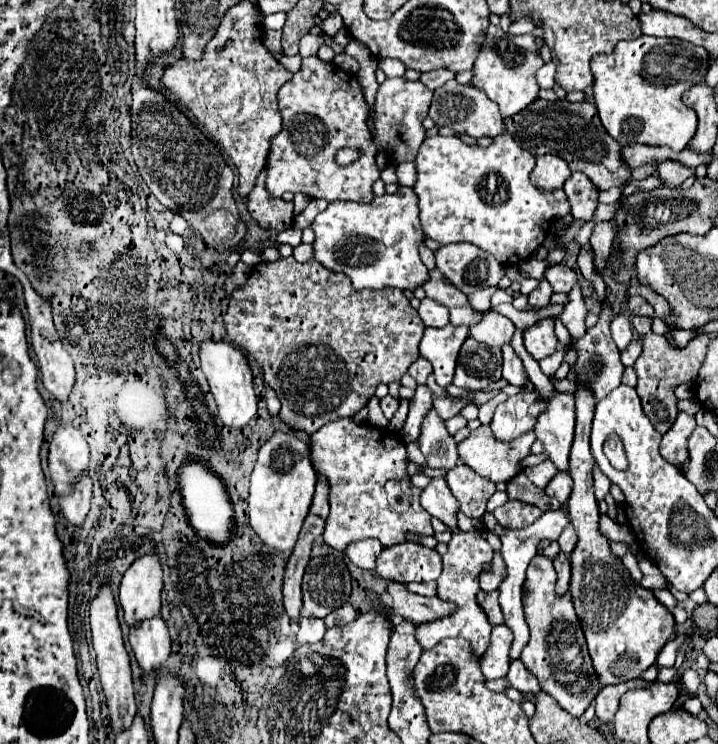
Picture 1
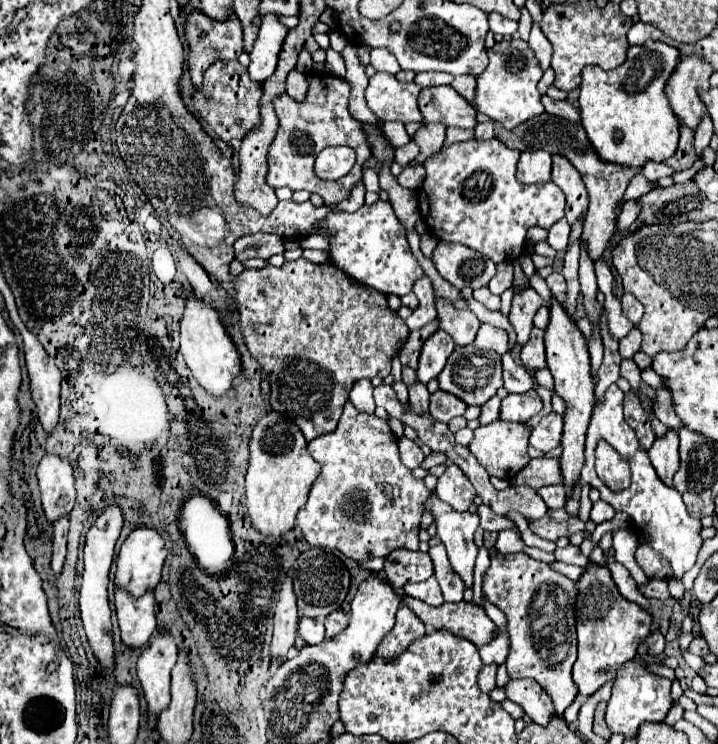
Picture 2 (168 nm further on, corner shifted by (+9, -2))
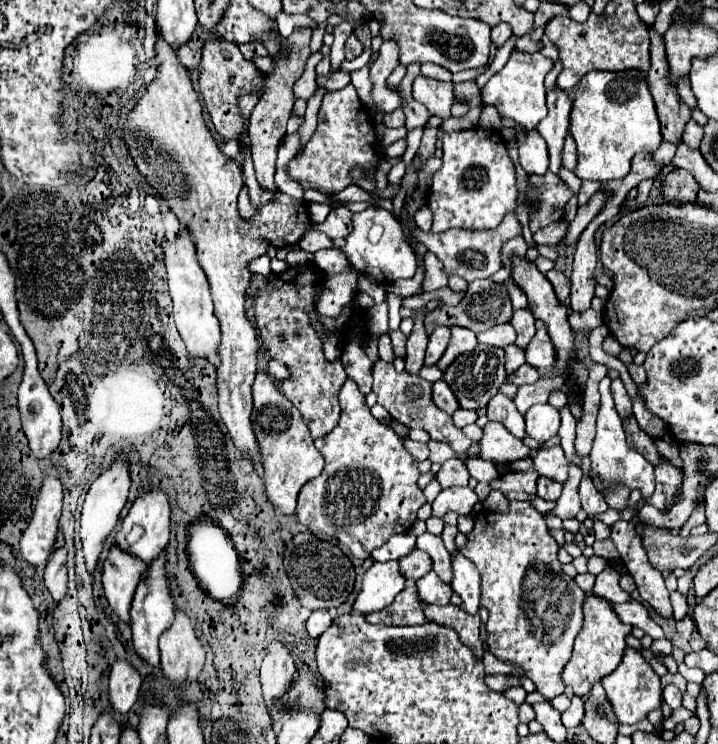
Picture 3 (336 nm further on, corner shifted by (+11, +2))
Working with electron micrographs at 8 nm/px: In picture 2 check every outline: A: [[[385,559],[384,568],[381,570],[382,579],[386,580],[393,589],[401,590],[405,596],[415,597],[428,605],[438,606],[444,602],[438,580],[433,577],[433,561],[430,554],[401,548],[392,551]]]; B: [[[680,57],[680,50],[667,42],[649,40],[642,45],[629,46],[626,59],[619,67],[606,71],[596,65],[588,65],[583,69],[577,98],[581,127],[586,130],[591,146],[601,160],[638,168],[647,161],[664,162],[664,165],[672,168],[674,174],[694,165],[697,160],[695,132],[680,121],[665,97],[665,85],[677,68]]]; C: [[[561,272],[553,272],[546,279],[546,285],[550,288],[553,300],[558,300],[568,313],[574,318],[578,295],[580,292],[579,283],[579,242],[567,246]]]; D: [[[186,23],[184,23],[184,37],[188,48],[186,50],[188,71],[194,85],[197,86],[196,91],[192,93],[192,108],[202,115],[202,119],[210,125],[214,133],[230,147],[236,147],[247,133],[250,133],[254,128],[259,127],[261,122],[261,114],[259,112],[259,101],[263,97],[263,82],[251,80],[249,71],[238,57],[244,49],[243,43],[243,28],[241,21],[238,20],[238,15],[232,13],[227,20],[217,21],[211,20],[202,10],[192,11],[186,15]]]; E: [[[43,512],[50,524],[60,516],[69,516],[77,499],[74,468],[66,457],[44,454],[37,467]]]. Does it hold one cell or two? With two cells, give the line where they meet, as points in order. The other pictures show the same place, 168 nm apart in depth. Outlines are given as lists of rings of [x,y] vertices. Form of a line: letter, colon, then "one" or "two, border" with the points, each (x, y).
A: two, border (432, 576), (430, 575), (423, 581), (407, 583), (400, 589)
B: two, border (681, 122), (679, 124), (679, 140), (676, 148), (663, 161)
C: two, border (561, 272), (566, 285), (562, 303)
D: two, border (236, 60), (218, 59), (202, 74), (200, 86), (197, 88)
E: one

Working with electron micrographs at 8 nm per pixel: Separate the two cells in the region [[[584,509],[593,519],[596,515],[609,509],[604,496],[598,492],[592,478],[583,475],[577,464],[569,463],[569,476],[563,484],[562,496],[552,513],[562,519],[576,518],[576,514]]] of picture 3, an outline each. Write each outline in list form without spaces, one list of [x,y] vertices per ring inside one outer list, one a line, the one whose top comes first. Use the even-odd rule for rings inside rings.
[[[569,463],[569,476],[563,484],[562,496],[553,509],[552,513],[562,519],[576,518],[581,510],[581,501],[578,494],[578,486],[582,479],[583,472],[577,464]]]
[[[588,475],[582,476],[578,486],[578,494],[581,501],[581,509],[588,513],[590,520],[609,509],[604,496],[598,492],[594,482],[592,482],[592,478],[588,477]]]

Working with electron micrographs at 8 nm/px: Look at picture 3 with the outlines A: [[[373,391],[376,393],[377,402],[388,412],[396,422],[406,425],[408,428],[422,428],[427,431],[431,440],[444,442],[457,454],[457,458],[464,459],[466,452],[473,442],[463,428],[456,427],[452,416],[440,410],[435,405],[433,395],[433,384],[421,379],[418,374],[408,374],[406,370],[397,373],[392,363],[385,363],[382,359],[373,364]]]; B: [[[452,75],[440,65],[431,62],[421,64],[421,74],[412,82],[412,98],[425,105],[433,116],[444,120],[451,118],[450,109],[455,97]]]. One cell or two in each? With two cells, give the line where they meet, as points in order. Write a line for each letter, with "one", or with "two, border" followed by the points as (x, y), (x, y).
A: one
B: two, border (421, 74), (436, 79), (450, 82)

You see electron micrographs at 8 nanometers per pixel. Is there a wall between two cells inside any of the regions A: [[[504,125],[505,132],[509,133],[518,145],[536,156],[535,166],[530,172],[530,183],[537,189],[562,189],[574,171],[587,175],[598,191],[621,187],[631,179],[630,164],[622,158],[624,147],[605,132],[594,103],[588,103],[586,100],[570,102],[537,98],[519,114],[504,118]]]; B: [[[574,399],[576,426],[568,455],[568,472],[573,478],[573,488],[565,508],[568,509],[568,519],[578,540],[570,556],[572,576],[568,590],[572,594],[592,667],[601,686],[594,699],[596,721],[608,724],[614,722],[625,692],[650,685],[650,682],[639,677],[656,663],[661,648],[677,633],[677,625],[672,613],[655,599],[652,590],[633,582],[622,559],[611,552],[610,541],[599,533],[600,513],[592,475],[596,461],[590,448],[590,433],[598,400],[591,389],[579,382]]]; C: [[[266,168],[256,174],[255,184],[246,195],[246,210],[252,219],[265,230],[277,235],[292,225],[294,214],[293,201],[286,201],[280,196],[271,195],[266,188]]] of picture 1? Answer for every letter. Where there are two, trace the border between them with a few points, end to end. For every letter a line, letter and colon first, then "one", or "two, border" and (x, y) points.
A: two, border (536, 156), (546, 153), (557, 154), (567, 163), (568, 168), (572, 171)
B: two, border (638, 678), (619, 682), (601, 687)
C: one

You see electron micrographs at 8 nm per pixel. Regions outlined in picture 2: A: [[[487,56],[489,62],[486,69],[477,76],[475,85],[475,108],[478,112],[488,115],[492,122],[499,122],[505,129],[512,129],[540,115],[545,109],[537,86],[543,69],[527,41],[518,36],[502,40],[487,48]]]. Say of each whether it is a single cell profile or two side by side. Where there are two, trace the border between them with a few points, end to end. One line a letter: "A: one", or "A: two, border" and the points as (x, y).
A: one

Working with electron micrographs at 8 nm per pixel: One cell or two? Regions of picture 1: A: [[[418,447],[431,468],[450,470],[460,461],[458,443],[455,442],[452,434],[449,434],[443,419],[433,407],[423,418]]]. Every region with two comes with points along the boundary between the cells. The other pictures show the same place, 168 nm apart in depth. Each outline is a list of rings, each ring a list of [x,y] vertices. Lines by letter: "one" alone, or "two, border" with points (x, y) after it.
A: one

